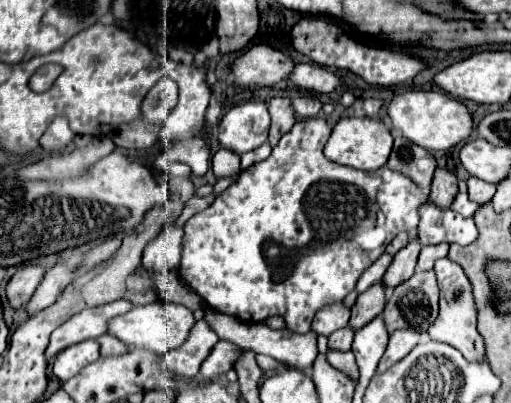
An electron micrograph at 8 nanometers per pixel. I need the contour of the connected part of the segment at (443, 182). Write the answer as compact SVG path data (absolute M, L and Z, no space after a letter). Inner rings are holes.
M436 169L436 175L432 181L432 191L430 191L430 201L436 207L446 211L446 209L450 209L456 193L458 193L456 175L446 171L446 169Z

